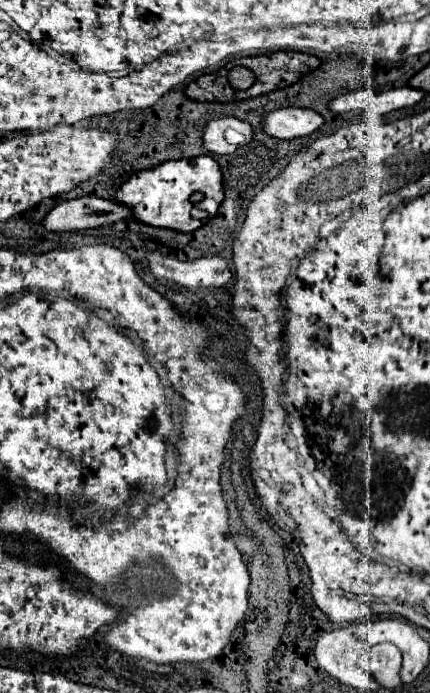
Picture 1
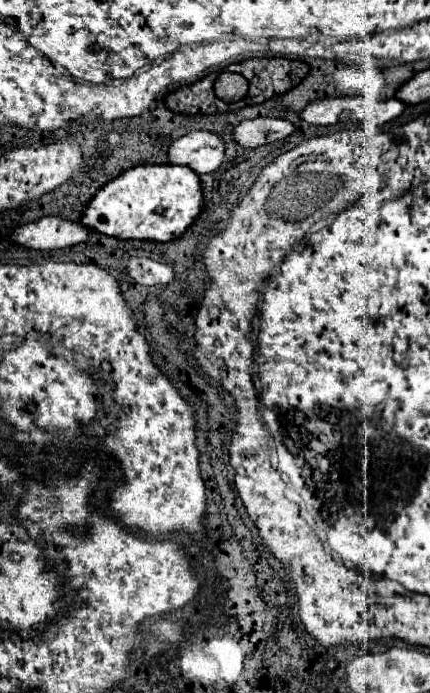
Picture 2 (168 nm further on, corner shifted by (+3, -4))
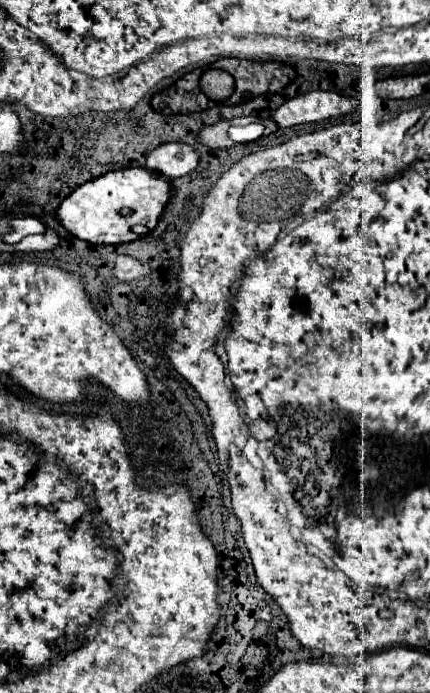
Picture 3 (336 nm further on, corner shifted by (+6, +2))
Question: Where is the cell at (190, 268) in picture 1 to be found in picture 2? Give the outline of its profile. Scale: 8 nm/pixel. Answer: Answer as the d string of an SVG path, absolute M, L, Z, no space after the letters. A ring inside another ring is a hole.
M131 257L127 261L127 273L139 285L165 285L173 281L171 265L153 261L149 257Z

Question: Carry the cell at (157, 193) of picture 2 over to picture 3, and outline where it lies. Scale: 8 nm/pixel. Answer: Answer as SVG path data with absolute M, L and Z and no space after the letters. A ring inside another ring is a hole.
M146 167L108 171L70 193L58 207L58 219L74 237L92 245L128 243L140 237L138 233L132 233L134 225L146 225L152 231L160 223L172 193L172 181L158 171L150 171Z

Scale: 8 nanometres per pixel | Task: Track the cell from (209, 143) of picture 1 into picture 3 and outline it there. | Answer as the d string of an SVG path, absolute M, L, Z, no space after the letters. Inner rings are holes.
M182 141L162 143L146 159L148 169L162 171L162 175L166 175L170 179L192 173L198 167L198 163L200 163L198 151L192 145L182 143Z

